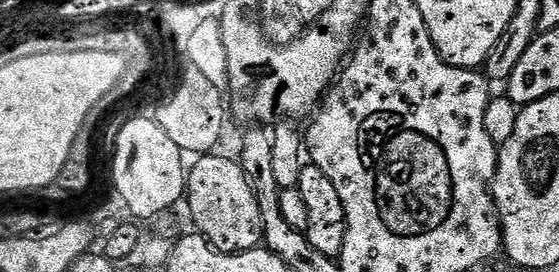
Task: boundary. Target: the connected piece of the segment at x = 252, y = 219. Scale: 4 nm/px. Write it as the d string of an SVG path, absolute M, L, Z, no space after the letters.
M210 152L198 157L187 170L187 203L193 217L196 233L208 240L221 254L242 254L262 245L263 216L259 216L259 202L243 172L240 161L220 158L220 153Z

